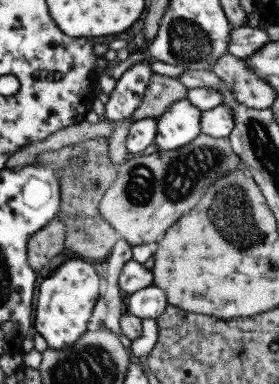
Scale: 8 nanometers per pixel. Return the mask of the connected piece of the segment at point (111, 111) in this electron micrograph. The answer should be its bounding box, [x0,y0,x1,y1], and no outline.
[103,59,151,122]

